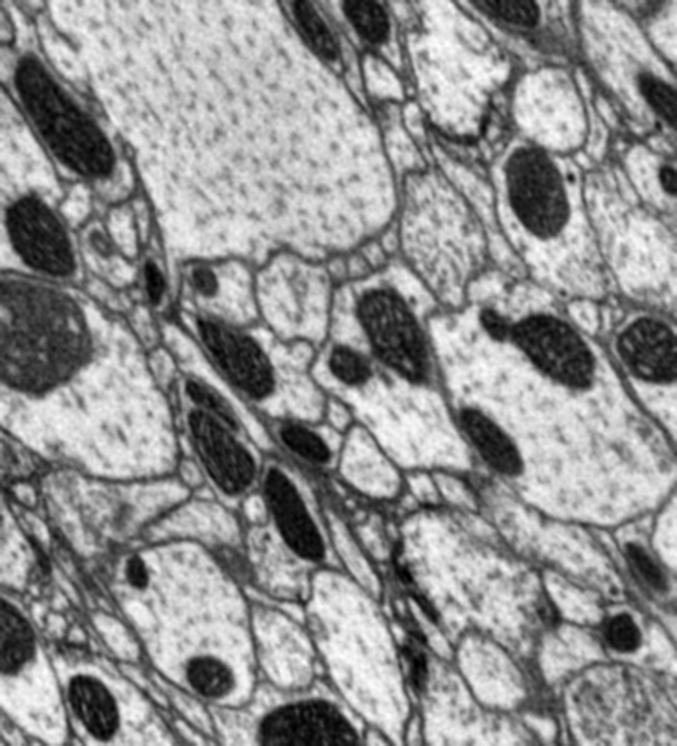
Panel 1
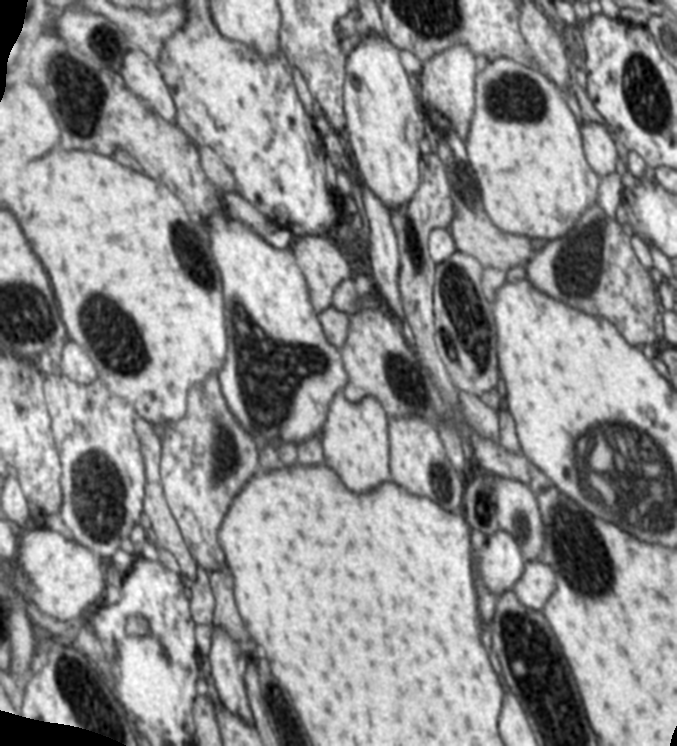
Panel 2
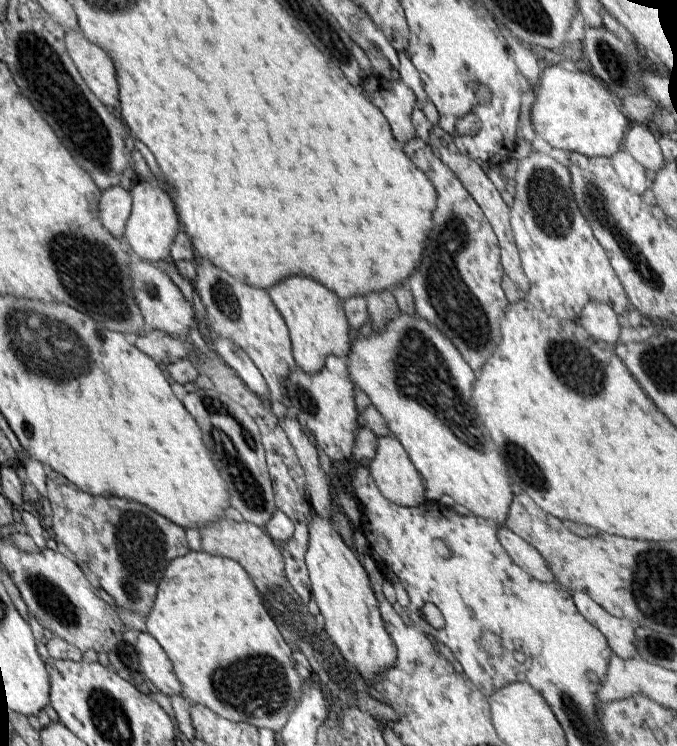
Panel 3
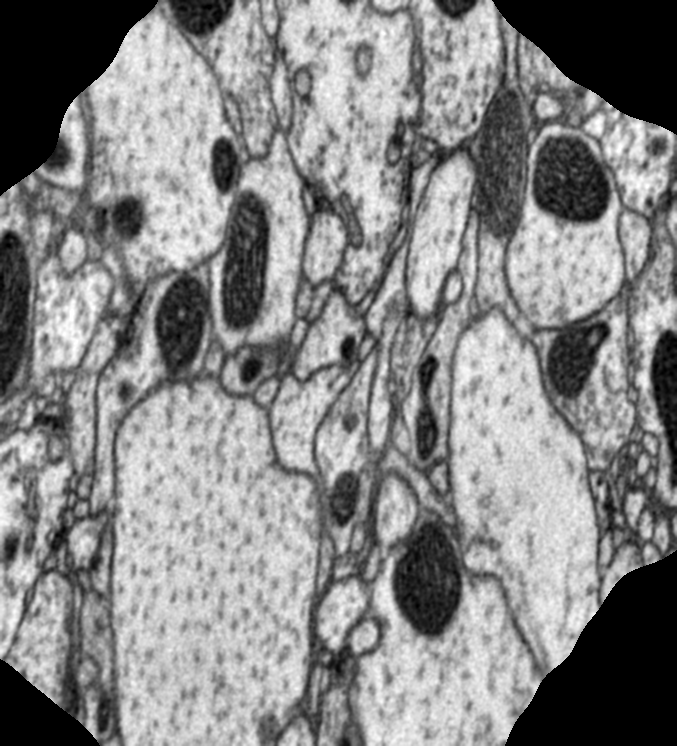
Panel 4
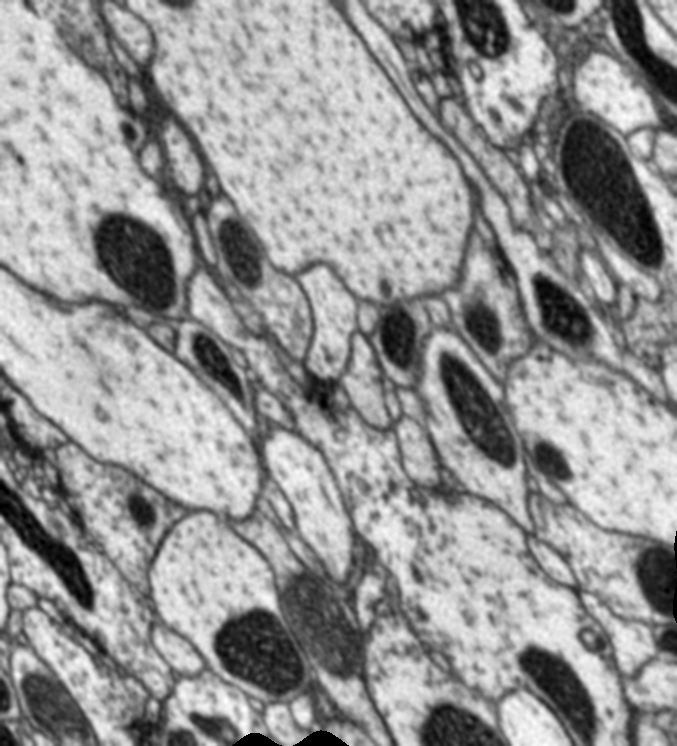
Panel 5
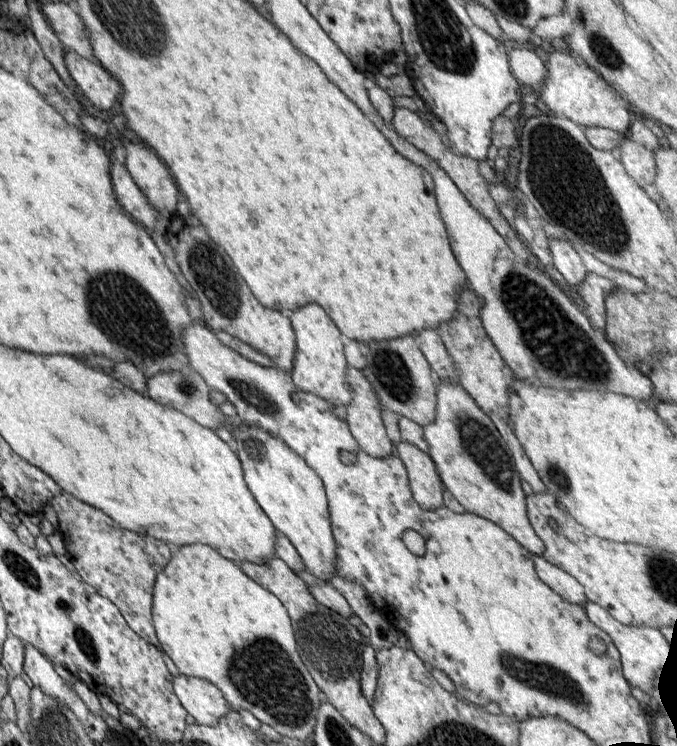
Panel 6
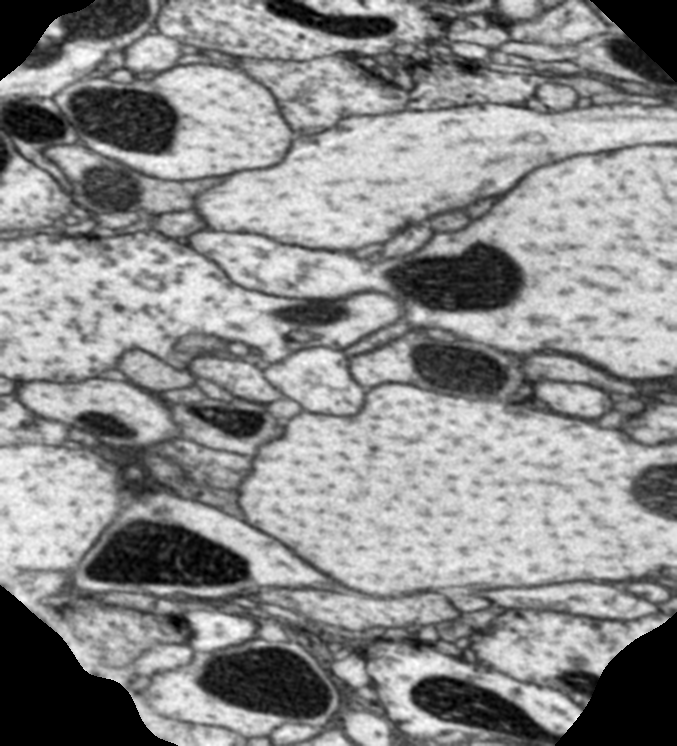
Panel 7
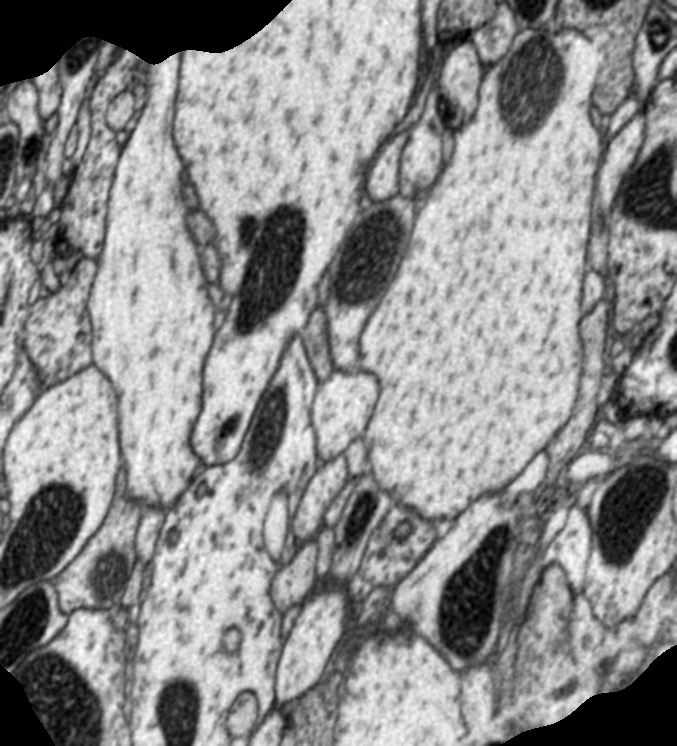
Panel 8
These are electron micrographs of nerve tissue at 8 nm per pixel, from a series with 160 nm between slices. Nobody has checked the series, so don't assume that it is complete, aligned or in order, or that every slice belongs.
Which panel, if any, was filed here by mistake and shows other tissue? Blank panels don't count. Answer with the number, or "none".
none

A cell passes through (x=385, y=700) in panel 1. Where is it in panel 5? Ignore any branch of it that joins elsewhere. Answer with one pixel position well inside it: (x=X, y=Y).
(x=294, y=466)

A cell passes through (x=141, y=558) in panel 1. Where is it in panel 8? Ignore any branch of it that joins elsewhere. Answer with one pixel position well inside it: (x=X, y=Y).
(x=59, y=464)

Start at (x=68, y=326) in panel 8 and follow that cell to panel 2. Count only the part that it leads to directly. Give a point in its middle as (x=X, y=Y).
(x=593, y=268)

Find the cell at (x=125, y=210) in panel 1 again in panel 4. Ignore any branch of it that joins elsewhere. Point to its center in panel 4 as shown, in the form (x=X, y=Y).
(x=343, y=604)

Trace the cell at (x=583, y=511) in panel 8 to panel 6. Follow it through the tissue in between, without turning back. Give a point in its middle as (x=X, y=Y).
(x=566, y=259)

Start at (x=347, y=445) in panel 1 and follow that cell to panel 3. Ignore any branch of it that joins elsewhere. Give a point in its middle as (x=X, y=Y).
(x=395, y=476)

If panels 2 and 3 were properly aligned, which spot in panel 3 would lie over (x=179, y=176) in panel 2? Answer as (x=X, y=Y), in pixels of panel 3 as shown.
(x=539, y=528)

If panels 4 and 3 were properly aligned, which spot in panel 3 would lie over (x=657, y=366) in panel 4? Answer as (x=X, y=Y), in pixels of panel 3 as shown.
(x=81, y=605)

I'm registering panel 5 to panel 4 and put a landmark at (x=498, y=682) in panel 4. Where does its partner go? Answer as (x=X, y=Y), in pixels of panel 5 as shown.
(x=0, y=206)

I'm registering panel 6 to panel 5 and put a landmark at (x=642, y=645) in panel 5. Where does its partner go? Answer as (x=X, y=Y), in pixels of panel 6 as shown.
(x=641, y=641)

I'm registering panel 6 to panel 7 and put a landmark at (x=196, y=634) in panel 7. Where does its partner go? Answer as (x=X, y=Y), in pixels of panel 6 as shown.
(x=594, y=270)

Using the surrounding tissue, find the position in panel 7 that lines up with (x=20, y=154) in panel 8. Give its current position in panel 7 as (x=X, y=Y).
(x=481, y=14)

